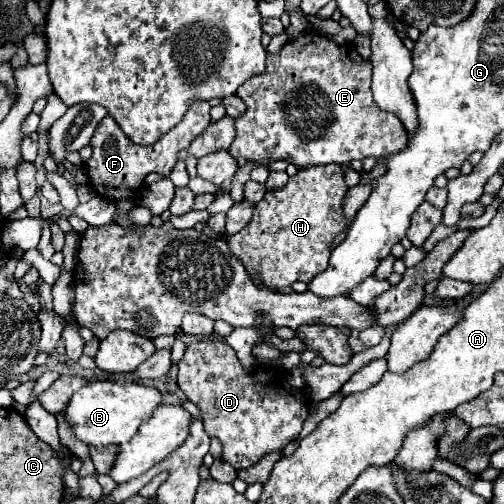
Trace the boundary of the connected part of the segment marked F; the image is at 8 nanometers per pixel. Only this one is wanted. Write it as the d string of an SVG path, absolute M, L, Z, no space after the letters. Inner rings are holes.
M196 101L190 111L184 115L184 119L172 127L172 131L168 131L162 139L158 139L154 145L148 145L148 147L142 147L142 145L136 145L132 143L124 131L118 127L118 123L110 117L104 117L94 135L92 135L92 141L90 141L90 147L92 147L92 157L84 163L86 167L86 173L90 177L90 185L92 189L106 197L106 199L112 199L116 203L122 203L122 201L134 201L136 197L136 191L140 189L140 185L144 183L146 175L156 171L156 173L162 173L164 177L172 171L172 167L176 165L178 161L178 153L182 149L188 149L190 143L194 141L194 137L198 137L206 127L210 125L210 105L206 101Z

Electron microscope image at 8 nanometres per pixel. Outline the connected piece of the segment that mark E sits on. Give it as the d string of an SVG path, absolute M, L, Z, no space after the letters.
M316 31L288 41L280 53L268 55L266 71L262 75L248 79L238 89L236 95L246 103L246 111L234 123L236 139L232 141L228 153L238 161L240 167L246 163L268 165L272 161L284 159L300 169L308 169L328 163L348 165L352 159L384 157L404 149L404 143L408 143L406 129L396 115L382 111L376 105L370 91L370 77L372 65L358 55L354 45L338 45Z

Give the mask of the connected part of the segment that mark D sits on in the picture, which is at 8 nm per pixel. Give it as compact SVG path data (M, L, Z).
M198 341L188 345L178 367L178 387L192 403L200 407L200 411L204 413L204 427L208 437L220 439L224 449L222 459L236 471L256 465L266 453L282 451L302 431L304 419L308 417L308 399L302 389L288 385L286 369L254 367L252 371L246 371L238 361L236 351L228 343L220 341Z

